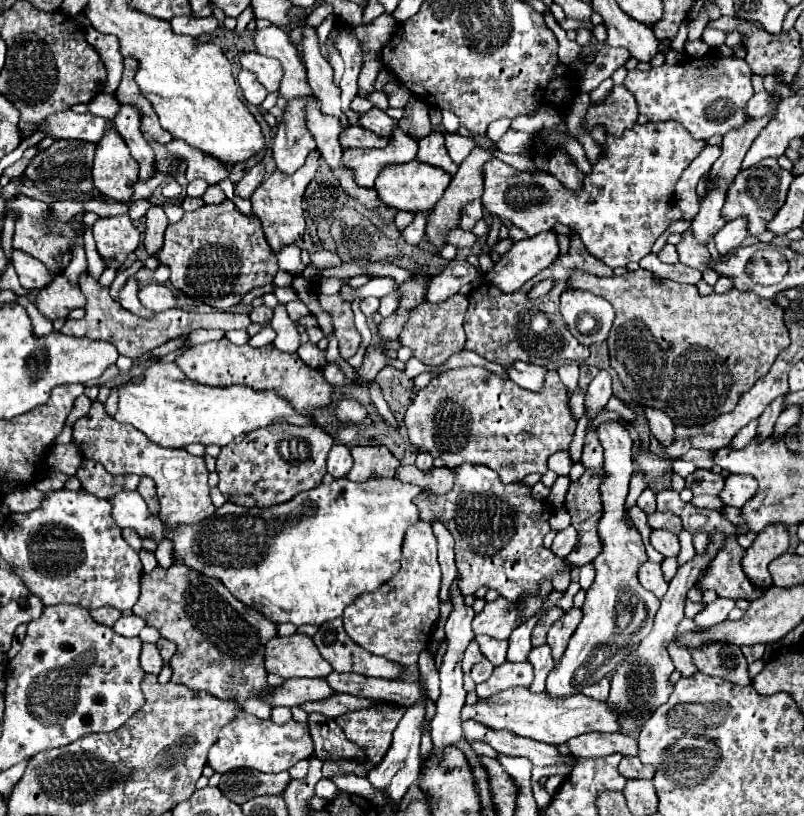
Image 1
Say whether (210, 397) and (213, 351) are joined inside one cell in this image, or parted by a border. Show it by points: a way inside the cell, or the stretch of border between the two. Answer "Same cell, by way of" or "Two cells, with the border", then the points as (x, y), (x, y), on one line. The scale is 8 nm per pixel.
Two cells, with the border (175, 361), (190, 380), (195, 380), (202, 384), (215, 387), (230, 387), (234, 384), (239, 384), (250, 386), (254, 390), (266, 391)

